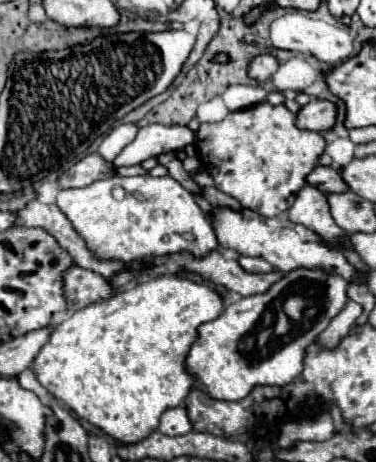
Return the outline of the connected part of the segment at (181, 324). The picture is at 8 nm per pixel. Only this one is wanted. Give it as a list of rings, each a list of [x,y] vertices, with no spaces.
[[[172,274],[156,276],[136,284],[136,288],[118,292],[106,302],[90,304],[58,324],[38,352],[32,370],[38,382],[80,418],[122,444],[136,444],[150,436],[150,432],[158,428],[160,416],[180,406],[192,390],[194,378],[186,372],[184,360],[196,340],[196,328],[202,322],[216,320],[220,314],[222,298],[212,288]]]

